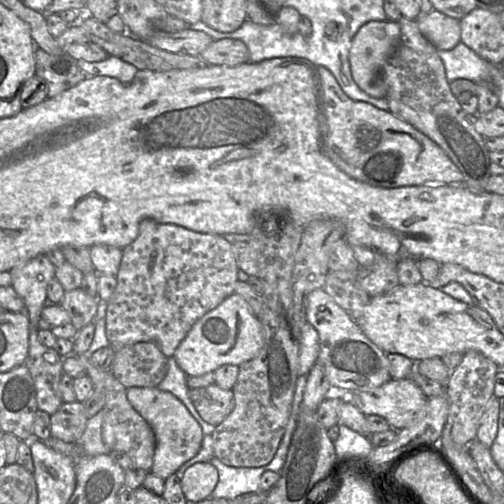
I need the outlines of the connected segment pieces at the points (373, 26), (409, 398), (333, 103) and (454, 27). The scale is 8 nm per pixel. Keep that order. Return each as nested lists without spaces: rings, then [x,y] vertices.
[[[372,20],[360,27],[352,39],[349,50],[349,63],[352,77],[359,88],[374,98],[385,98],[387,86],[380,73],[386,60],[399,42],[401,29],[397,21]]]
[[[410,378],[390,379],[377,388],[357,391],[348,396],[348,400],[363,414],[381,416],[395,430],[406,427],[427,399],[420,387]]]
[[[317,66],[317,69],[321,85],[323,150],[341,171],[353,179],[383,188],[462,185],[462,173],[438,144],[390,111],[352,100],[327,68]]]
[[[435,9],[418,17],[417,24],[438,50],[451,50],[461,40],[460,21]]]

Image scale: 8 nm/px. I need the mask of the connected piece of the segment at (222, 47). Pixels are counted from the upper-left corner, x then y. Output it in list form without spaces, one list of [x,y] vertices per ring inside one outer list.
[[[220,39],[210,43],[198,55],[209,65],[238,66],[249,62],[249,50],[244,42],[237,39]]]

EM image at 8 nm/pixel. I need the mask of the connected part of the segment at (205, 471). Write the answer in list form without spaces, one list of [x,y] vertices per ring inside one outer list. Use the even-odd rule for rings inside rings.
[[[198,462],[190,466],[181,478],[186,500],[196,503],[209,498],[218,479],[218,470],[210,462]]]

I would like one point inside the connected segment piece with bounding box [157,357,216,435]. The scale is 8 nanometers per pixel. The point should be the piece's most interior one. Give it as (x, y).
(175, 381)

